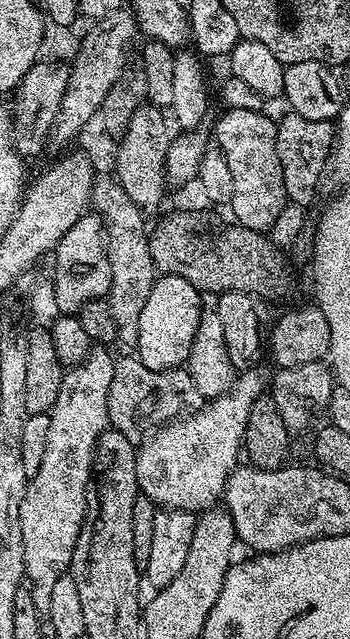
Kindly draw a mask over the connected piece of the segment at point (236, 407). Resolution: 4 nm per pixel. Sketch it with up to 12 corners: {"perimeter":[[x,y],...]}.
{"perimeter":[[256,370],[139,445],[140,495],[199,514],[241,463]]}

